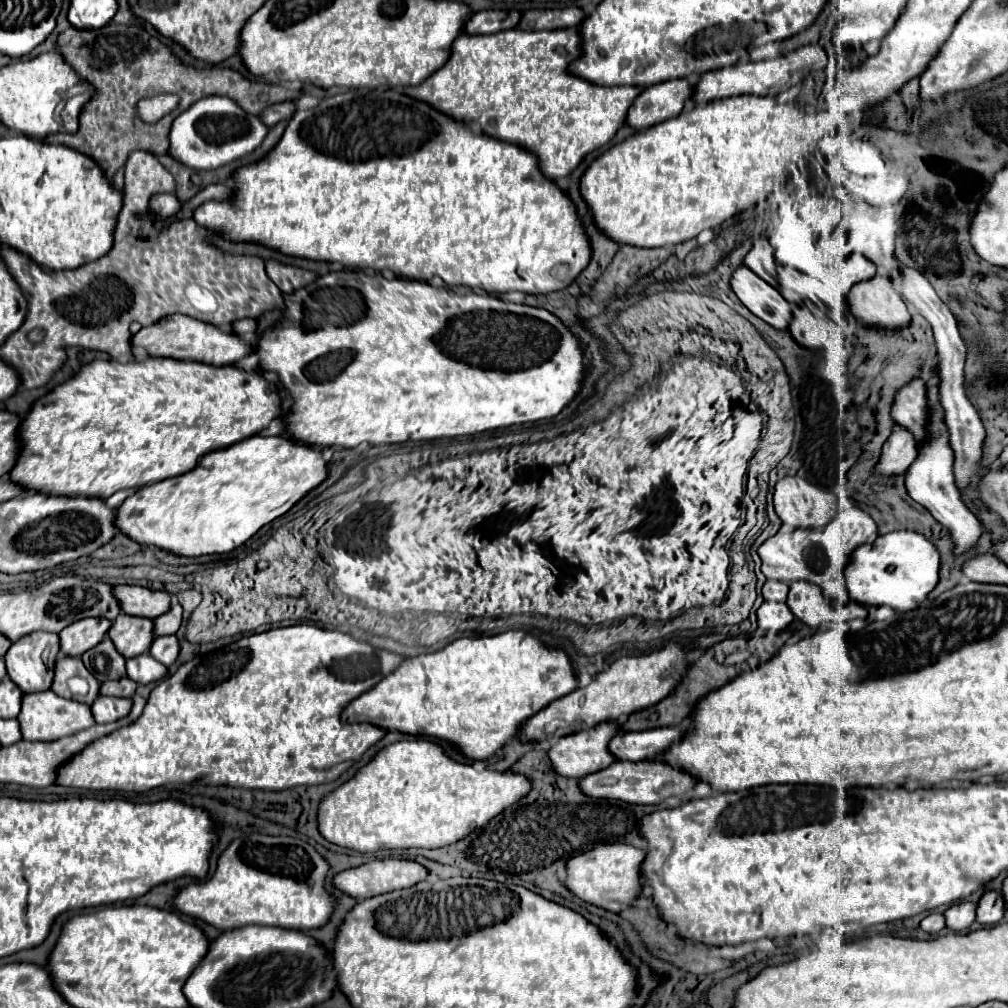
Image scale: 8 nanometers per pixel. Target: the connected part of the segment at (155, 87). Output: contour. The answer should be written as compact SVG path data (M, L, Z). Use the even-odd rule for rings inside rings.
M107 24L97 30L67 28L57 36L57 50L61 52L63 60L95 88L95 94L83 106L79 116L79 130L75 134L49 134L43 138L43 142L65 144L85 156L91 156L109 180L125 164L133 150L145 150L155 156L165 154L171 120L205 96L227 96L249 114L259 114L271 104L295 100L301 96L299 90L285 90L279 84L245 80L239 72L227 68L187 68L171 54L165 44L161 44L157 38L151 38L141 26ZM159 92L181 96L177 110L155 124L141 122L135 116L137 100Z

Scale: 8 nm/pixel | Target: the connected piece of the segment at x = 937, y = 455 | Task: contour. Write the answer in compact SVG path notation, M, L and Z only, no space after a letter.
M935 366L931 368L931 378L929 378L929 394L931 396L931 432L929 438L919 446L919 456L915 460L915 464L911 464L911 468L907 470L905 476L905 486L907 492L911 494L911 498L915 502L919 502L921 506L925 506L931 516L935 516L937 522L941 522L949 534L951 534L951 542L953 542L953 554L965 554L969 552L977 540L983 534L983 526L981 522L975 518L975 514L963 504L959 490L955 488L955 480L953 480L953 452L947 440L947 428L943 424L943 410L939 408L939 394L937 388L939 386L939 376L935 372Z

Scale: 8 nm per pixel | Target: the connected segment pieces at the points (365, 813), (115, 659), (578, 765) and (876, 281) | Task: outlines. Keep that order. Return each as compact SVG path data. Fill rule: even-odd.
M423 738L401 740L381 748L355 776L321 798L317 806L317 828L327 842L357 852L385 848L441 848L453 844L459 836L467 836L467 832L473 832L475 828L483 828L491 816L497 816L503 808L515 804L527 788L527 778L521 774L495 770L477 772L469 764L459 764L445 756L441 746L433 742Z
M105 636L101 644L83 654L83 664L99 682L119 680L125 676L125 658L115 650L109 636Z
M603 722L603 724L597 724L595 728L559 738L547 750L553 772L557 772L563 778L579 778L579 776L587 776L589 772L599 772L599 768L607 768L607 764L615 762L613 756L607 752L607 744L615 734L623 734L619 732L619 722Z
M883 274L855 284L849 294L849 308L865 324L881 324L885 328L897 328L911 320L907 304L895 290L893 280Z

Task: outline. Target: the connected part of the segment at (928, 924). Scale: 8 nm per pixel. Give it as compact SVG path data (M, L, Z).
M929 914L921 920L921 928L929 934L939 934L945 928L945 918L943 914Z

